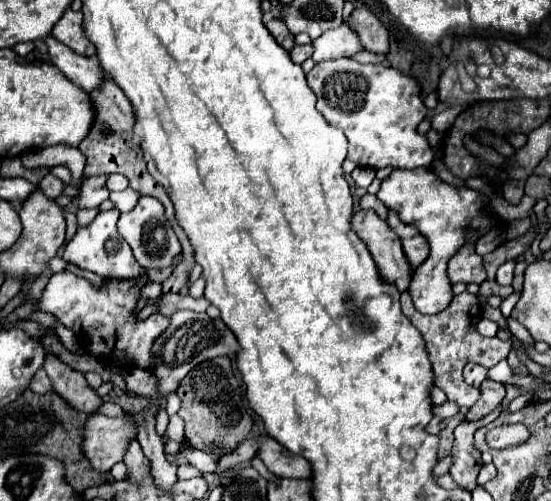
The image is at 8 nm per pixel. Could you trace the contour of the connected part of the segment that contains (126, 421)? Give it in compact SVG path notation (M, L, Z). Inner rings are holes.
M130 414L120 418L90 416L84 428L84 452L94 468L108 472L120 462L128 444L136 438L136 420Z

